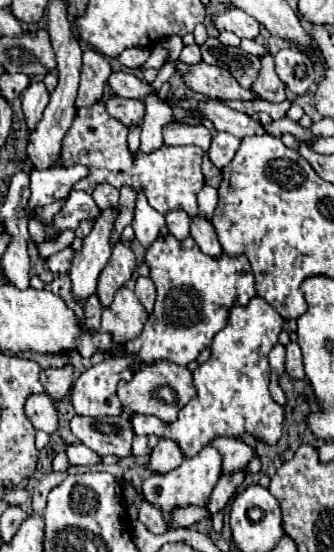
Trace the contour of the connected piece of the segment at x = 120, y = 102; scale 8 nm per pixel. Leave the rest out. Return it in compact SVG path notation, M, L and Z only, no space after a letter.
M111 96L105 100L105 108L113 118L117 118L119 122L123 122L127 126L141 124L143 114L145 114L145 104L141 100L133 100L133 98Z

